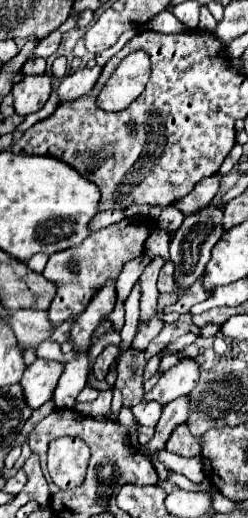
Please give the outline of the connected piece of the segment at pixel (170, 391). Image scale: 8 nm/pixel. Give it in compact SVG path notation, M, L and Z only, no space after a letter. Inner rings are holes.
M181 359L181 363L161 375L157 385L143 395L143 403L147 401L157 401L161 407L167 403L189 395L195 383L199 381L199 369L193 359Z

